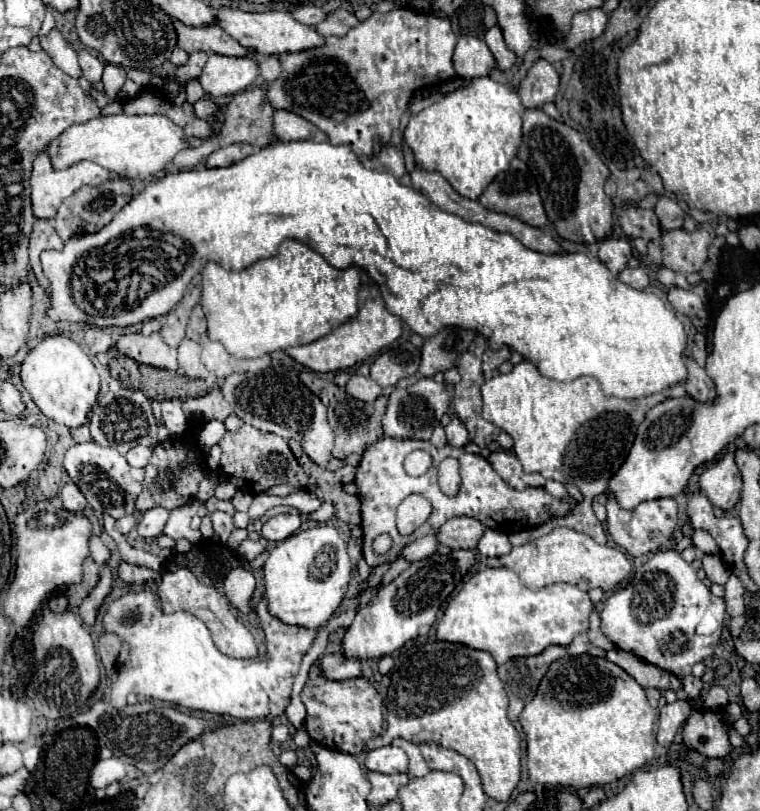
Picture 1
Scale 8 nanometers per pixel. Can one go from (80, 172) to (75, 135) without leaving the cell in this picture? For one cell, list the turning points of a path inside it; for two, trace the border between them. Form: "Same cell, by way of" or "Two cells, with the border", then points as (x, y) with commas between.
Two cells, with the border (46, 150), (51, 156), (52, 166), (55, 169), (68, 169), (75, 163), (88, 161), (98, 163), (101, 167), (108, 169), (113, 174), (113, 177)

